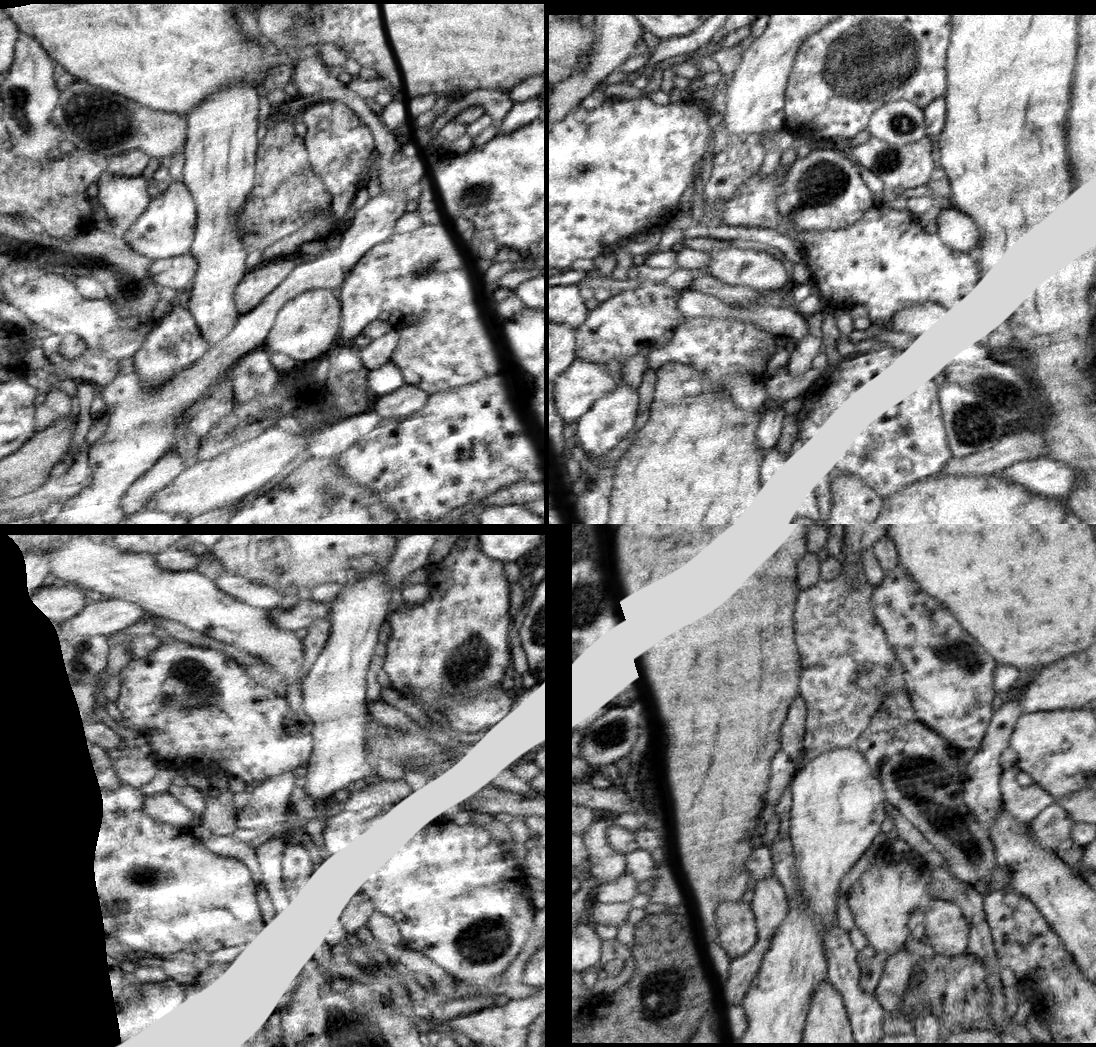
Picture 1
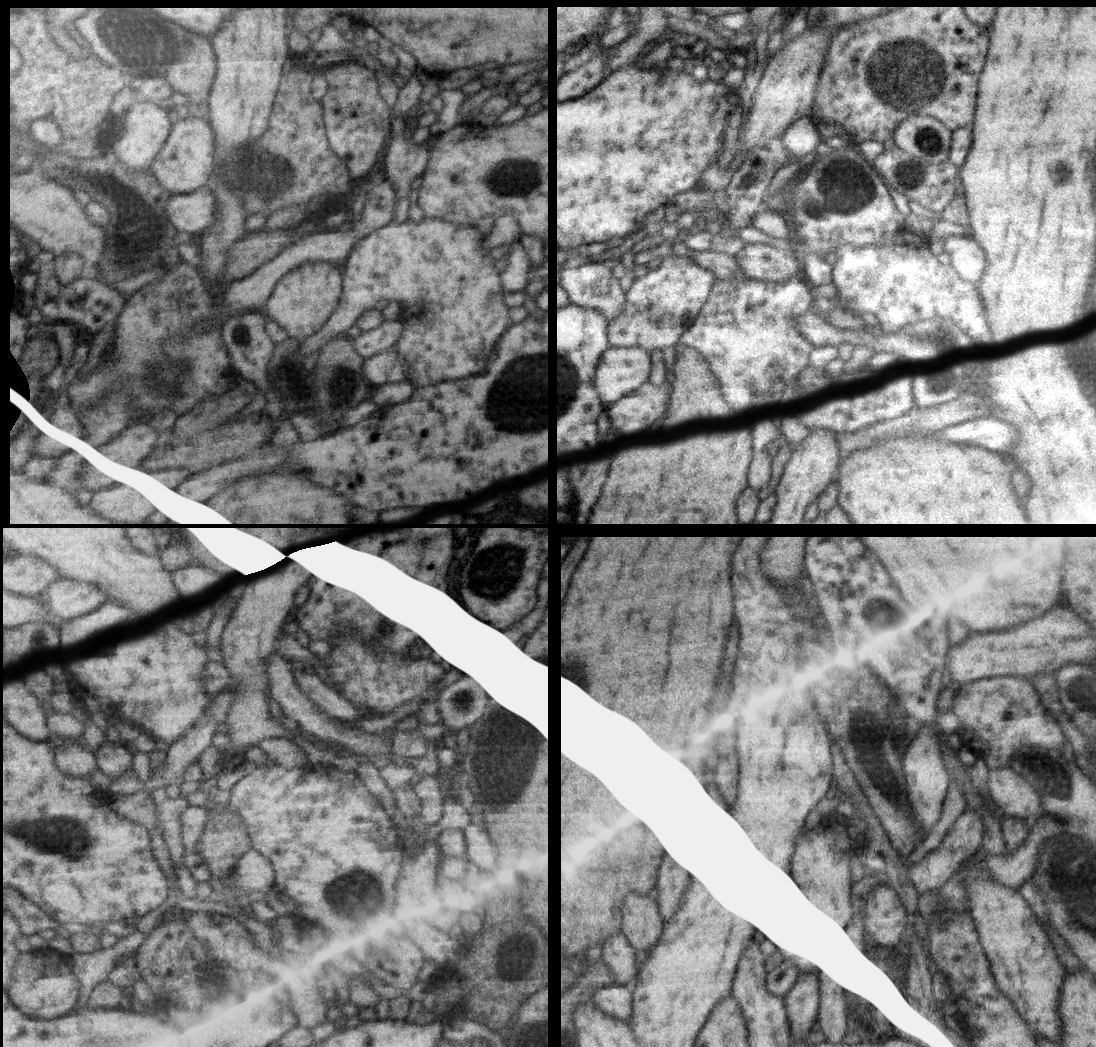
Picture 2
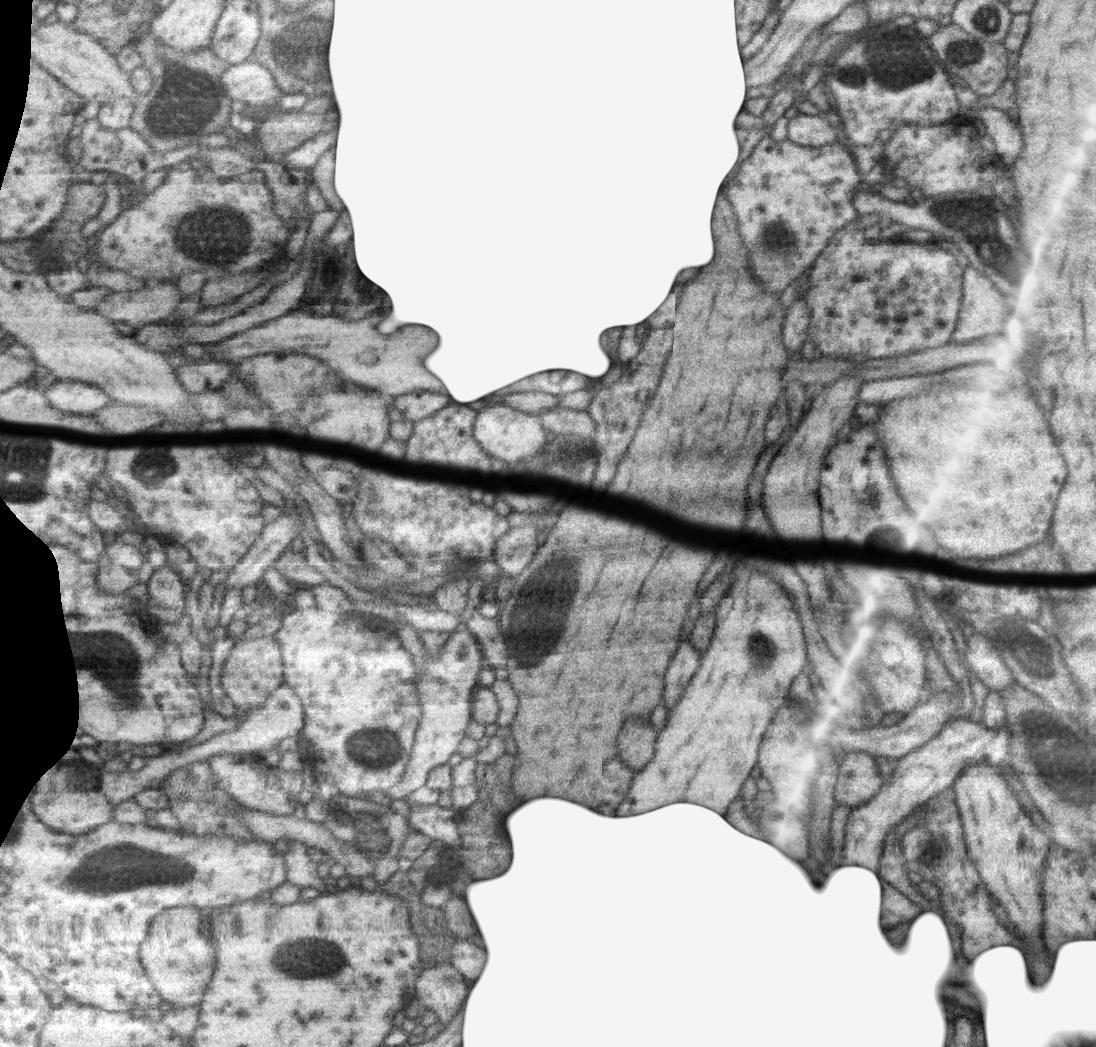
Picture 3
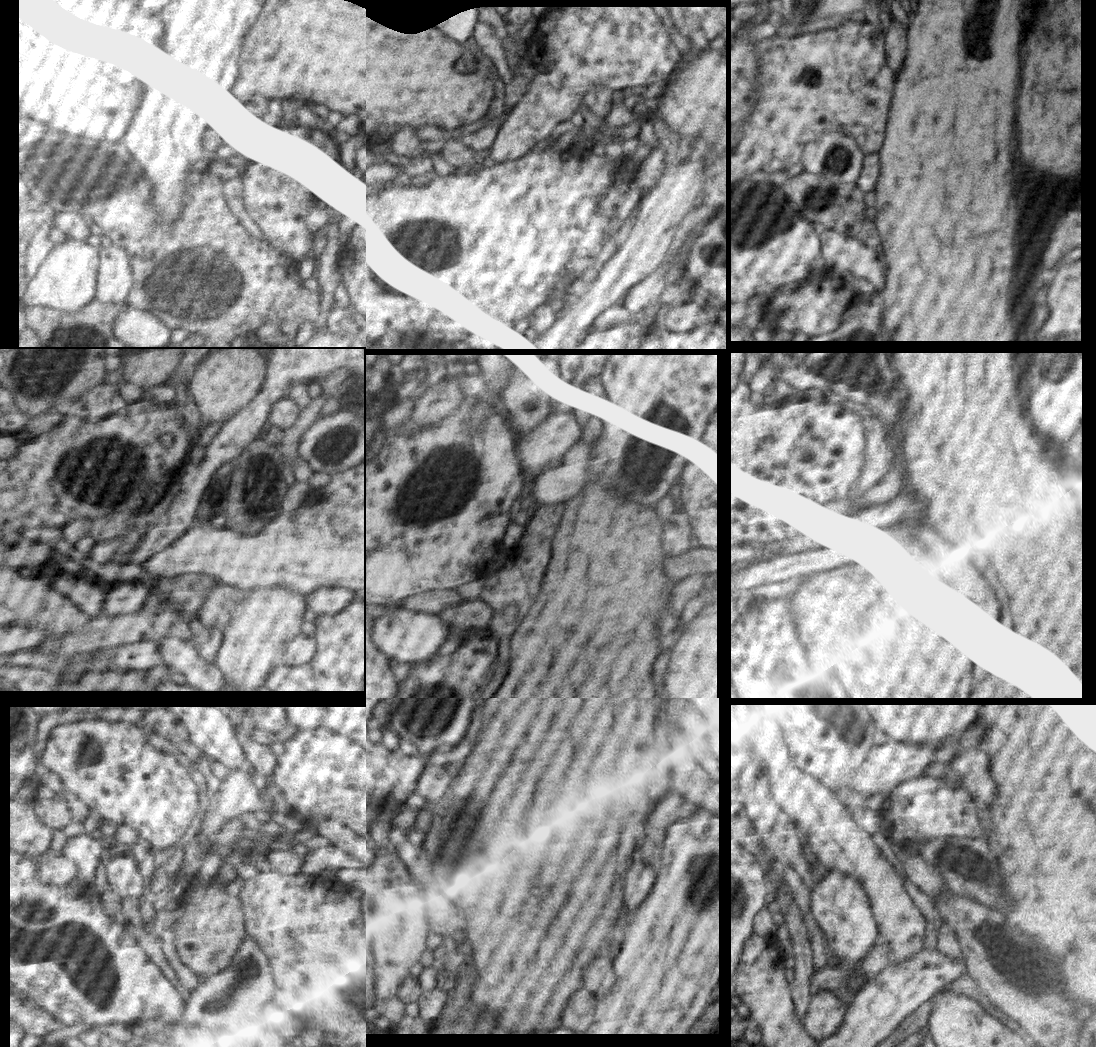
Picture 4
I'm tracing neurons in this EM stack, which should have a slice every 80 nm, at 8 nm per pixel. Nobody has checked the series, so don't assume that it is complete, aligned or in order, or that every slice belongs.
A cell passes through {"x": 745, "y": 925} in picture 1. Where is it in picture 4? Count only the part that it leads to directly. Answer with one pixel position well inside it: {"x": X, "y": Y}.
{"x": 600, "y": 975}

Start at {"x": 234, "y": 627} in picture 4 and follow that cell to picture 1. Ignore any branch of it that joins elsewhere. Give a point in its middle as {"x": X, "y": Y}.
{"x": 336, "y": 693}

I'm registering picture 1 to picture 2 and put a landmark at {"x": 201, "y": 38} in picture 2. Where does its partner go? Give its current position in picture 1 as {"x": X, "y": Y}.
{"x": 173, "y": 109}

